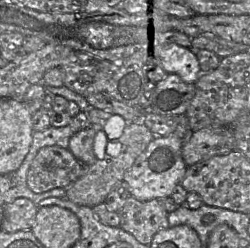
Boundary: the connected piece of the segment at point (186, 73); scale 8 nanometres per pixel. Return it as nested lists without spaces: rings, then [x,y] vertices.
[[[169,44],[161,51],[159,60],[167,74],[176,74],[185,83],[195,84],[201,75],[196,52],[192,48]]]

